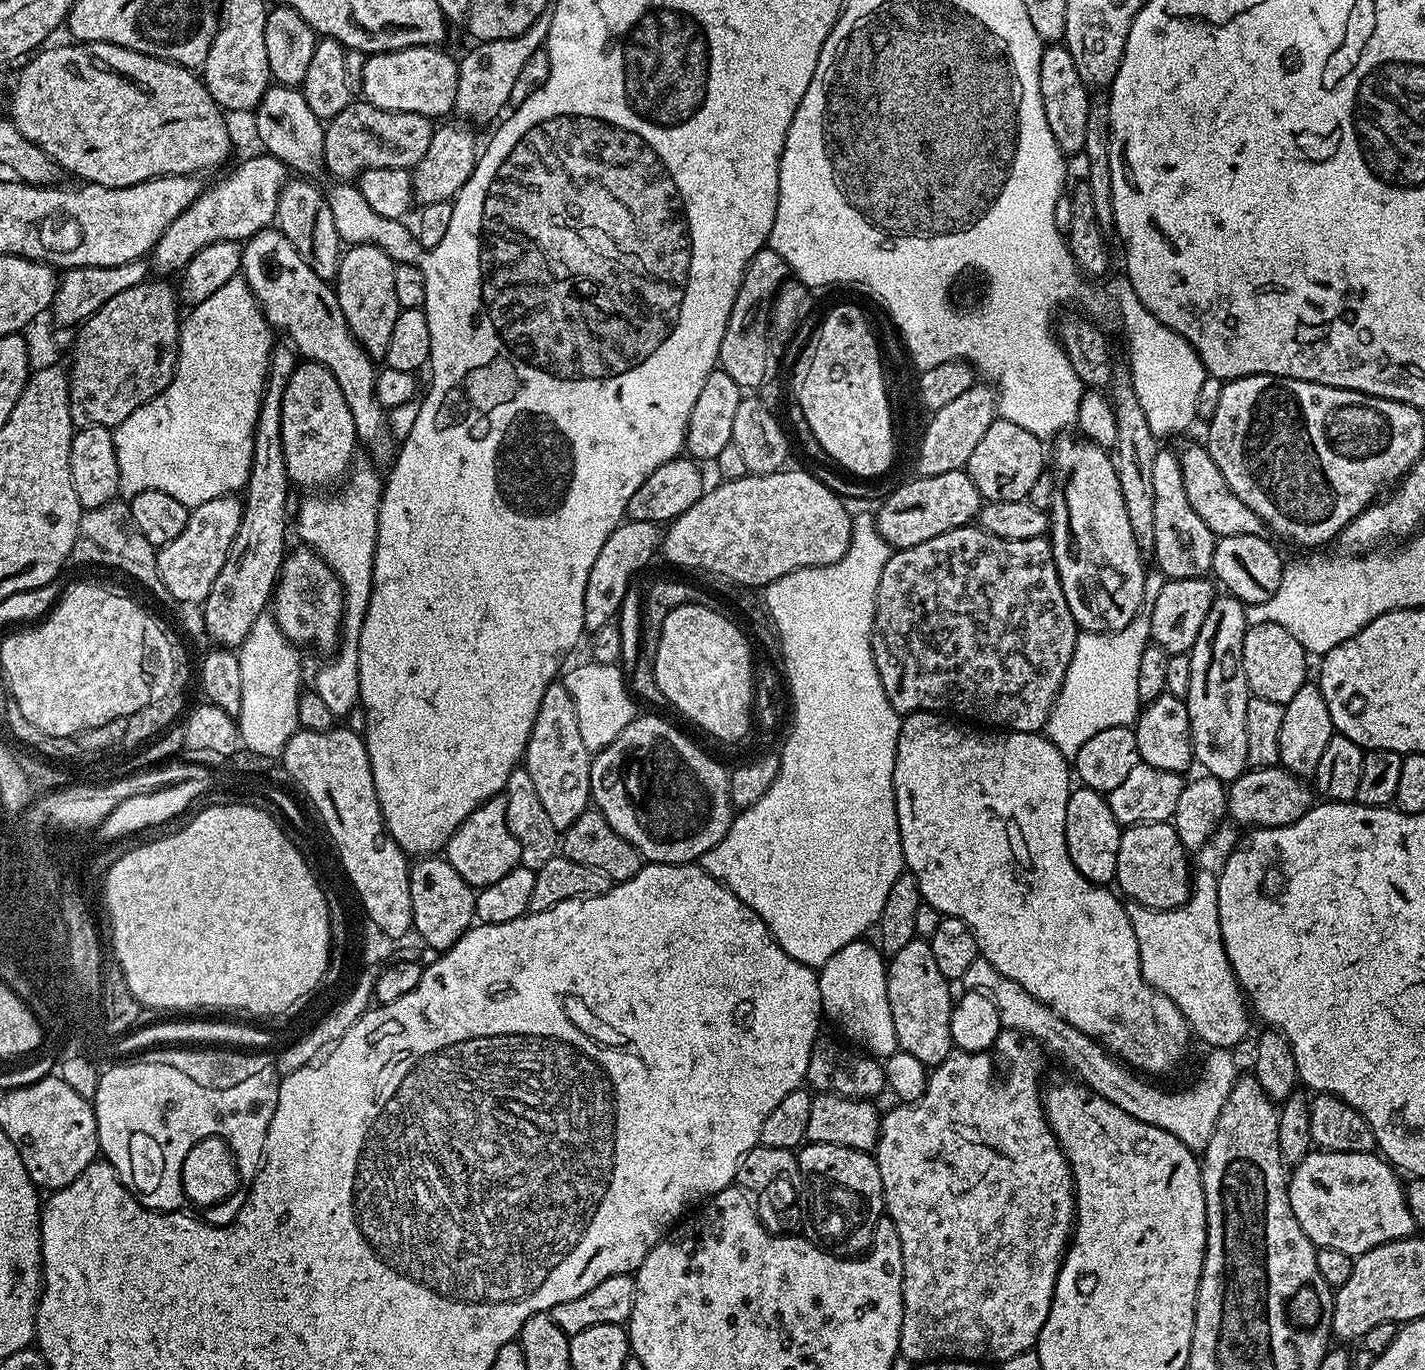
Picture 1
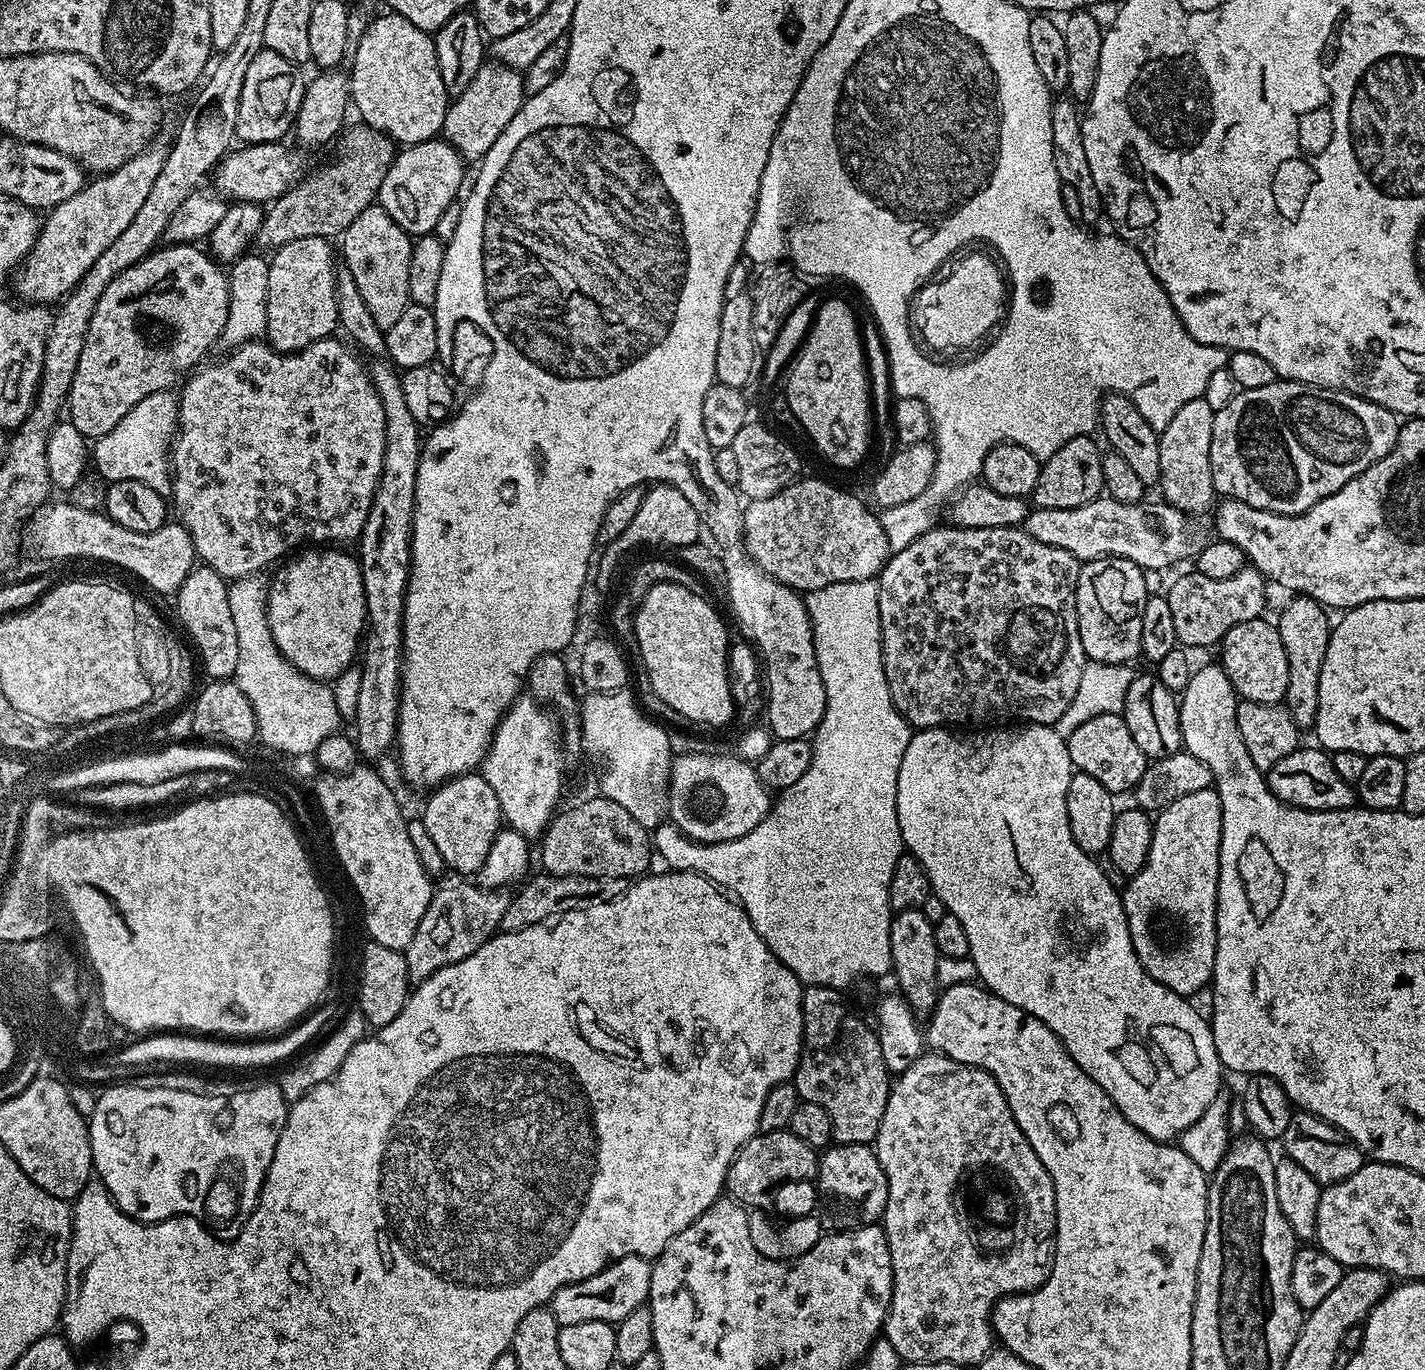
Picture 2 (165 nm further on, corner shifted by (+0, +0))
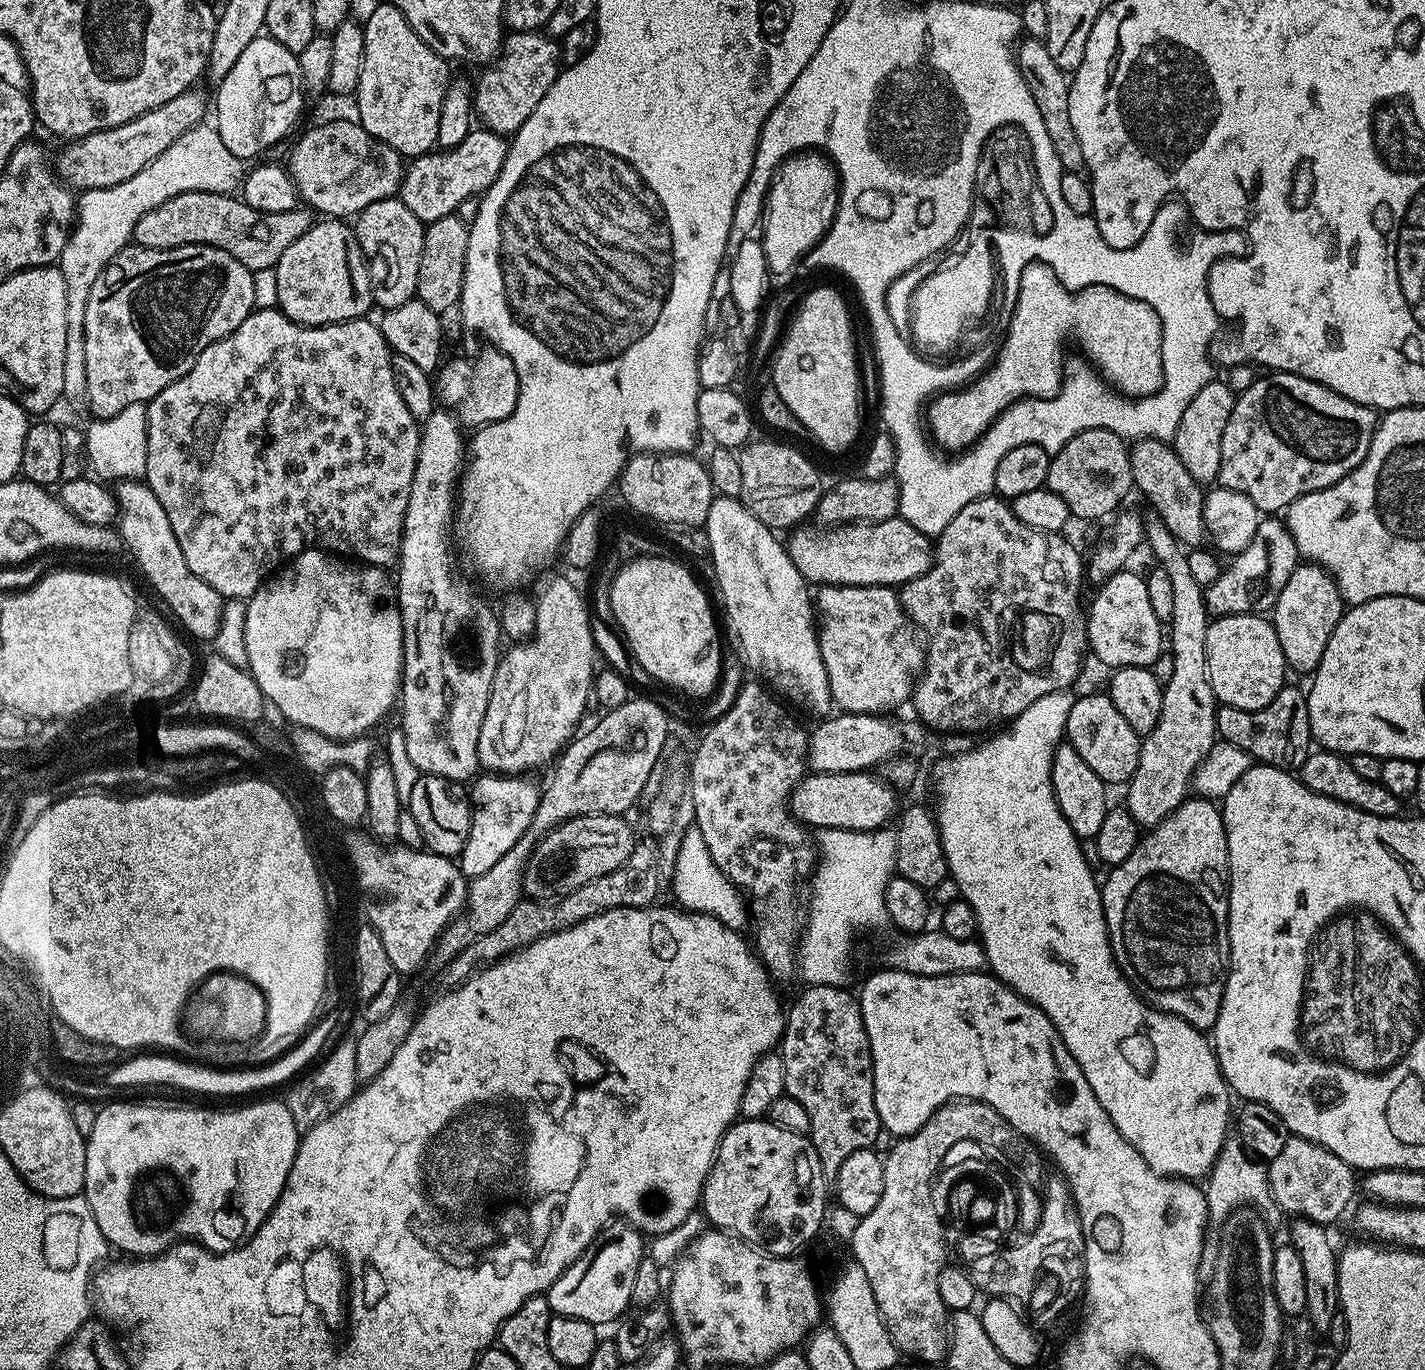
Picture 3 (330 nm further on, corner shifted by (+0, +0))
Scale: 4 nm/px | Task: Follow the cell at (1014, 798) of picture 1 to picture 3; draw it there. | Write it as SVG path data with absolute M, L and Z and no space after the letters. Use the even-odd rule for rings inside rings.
M1068 690L1042 694L1042 698L1038 698L1038 702L1030 702L1030 706L1022 710L1022 714L1011 717L1009 724L1012 725L1009 728L1002 729L997 736L990 737L985 744L980 744L977 748L970 749L969 752L960 752L957 756L948 756L945 760L938 761L936 764L936 808L934 807L936 828L940 832L942 850L946 854L948 875L958 882L958 890L962 899L974 910L978 941L984 948L987 967L991 975L1003 982L1006 987L1015 990L1022 998L1029 1000L1034 1006L1038 1006L1038 1010L1042 1010L1042 1014L1046 1014L1046 1018L1054 1022L1066 1050L1070 1050L1074 1062L1078 1062L1082 1074L1086 1074L1086 1082L1090 1082L1090 1090L1094 1090L1094 1098L1102 1102L1102 1110L1110 1114L1110 1122L1118 1126L1122 1138L1126 1138L1126 1142L1130 1142L1134 1150L1142 1154L1147 1164L1159 1176L1196 1182L1207 1177L1212 1171L1214 1162L1222 1150L1222 1142L1230 1135L1230 1117L1234 1112L1234 1104L1232 1108L1231 1102L1228 1101L1230 1089L1224 1080L1224 1075L1220 1072L1220 1063L1216 1060L1216 1053L1209 1037L1201 1029L1190 1026L1190 1022L1169 1012L1160 1012L1146 1003L1134 991L1132 983L1116 965L1112 943L1108 941L1108 927L1100 897L1102 888L1098 880L1096 884L1095 874L1097 873L1083 857L1081 837L1076 836L1074 830L1070 830L1070 822L1066 822L1052 789L1052 759L1056 748L1065 739L1064 727L1070 718L1070 706L1074 706L1075 701L1076 696Z

